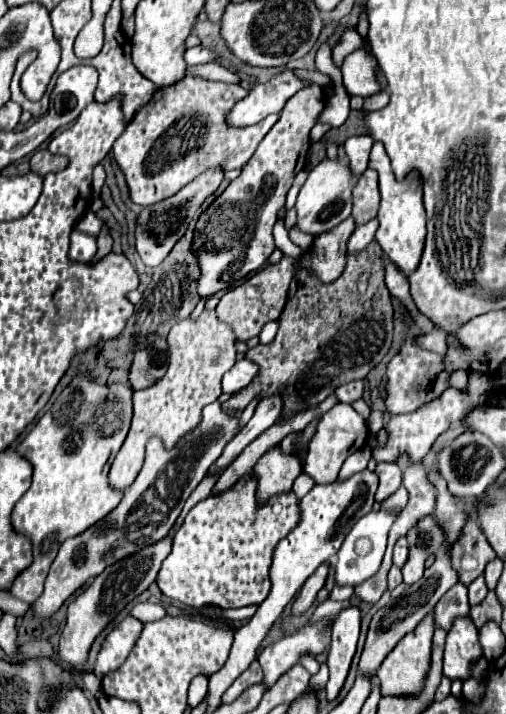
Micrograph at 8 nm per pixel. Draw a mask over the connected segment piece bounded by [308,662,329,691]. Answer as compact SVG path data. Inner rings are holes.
M324 662L320 665L320 671L316 673L316 675L312 675L310 677L310 683L308 683L308 687L314 687L314 691L318 691L318 689L324 689L324 685L326 685L326 681L329 679L329 670L327 663Z

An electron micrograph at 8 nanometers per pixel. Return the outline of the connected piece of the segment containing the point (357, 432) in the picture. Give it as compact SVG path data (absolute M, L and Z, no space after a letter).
M336 403L324 417L318 419L316 433L306 449L304 459L304 473L310 475L316 483L332 483L338 479L338 471L348 455L362 449L368 441L368 425L366 421L348 405L348 403Z

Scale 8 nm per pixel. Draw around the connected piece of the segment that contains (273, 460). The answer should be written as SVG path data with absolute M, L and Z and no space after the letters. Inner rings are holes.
M272 447L258 459L254 473L260 479L258 497L262 497L264 501L274 493L290 491L294 479L302 473L302 465L296 455L286 455L280 447Z

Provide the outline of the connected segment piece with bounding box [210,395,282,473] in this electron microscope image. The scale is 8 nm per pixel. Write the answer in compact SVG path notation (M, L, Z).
M272 395L272 397L266 397L266 399L260 399L256 411L254 411L254 417L244 425L244 429L226 445L222 457L212 465L210 473L214 471L220 471L220 469L226 469L240 453L242 449L252 443L260 433L264 433L268 427L272 427L278 417L280 417L280 411L282 411L282 397L280 395Z

